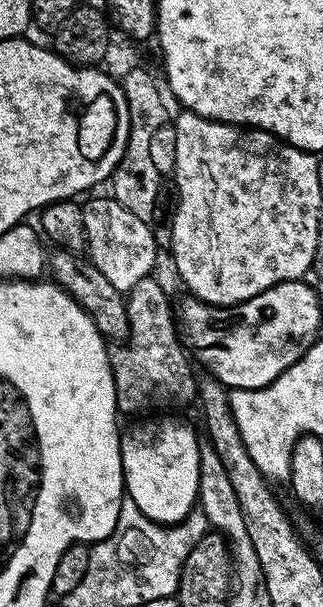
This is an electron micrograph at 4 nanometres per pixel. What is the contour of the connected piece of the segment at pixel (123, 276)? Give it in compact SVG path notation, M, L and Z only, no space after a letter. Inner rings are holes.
M112 197L106 199L90 199L81 204L82 228L86 230L85 250L91 263L124 293L128 293L136 285L136 281L147 278L158 259L160 248L154 240L150 223L140 221L136 213L128 213L124 205L120 205Z

